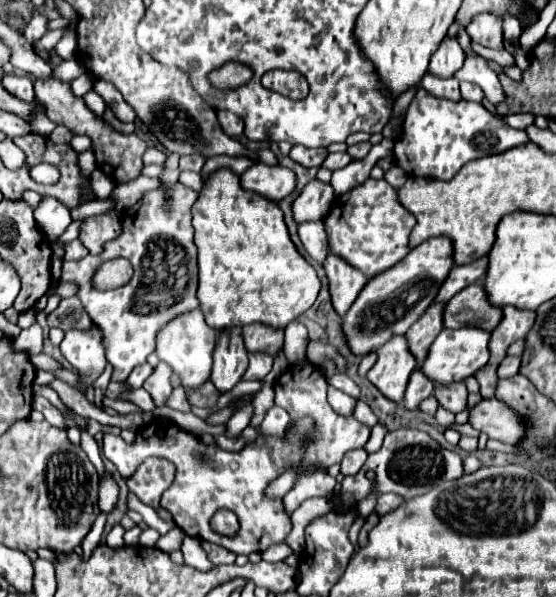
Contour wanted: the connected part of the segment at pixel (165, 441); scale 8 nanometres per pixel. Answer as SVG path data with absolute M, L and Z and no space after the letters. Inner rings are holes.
M156 418L138 432L134 444L126 444L120 436L104 434L104 456L114 462L125 479L149 457L170 460L176 466L176 476L162 494L160 506L172 514L176 526L188 536L226 546L228 550L234 550L234 554L250 554L264 552L270 544L282 542L292 528L290 518L282 508L282 500L266 498L264 488L274 476L282 474L292 464L300 464L296 434L310 434L310 422L298 422L298 426L290 424L284 438L258 436L258 440L250 442L242 452L226 452L216 446L204 446L198 436L184 432L170 420ZM222 508L232 510L238 516L240 528L234 536L222 536L210 526L212 516Z

